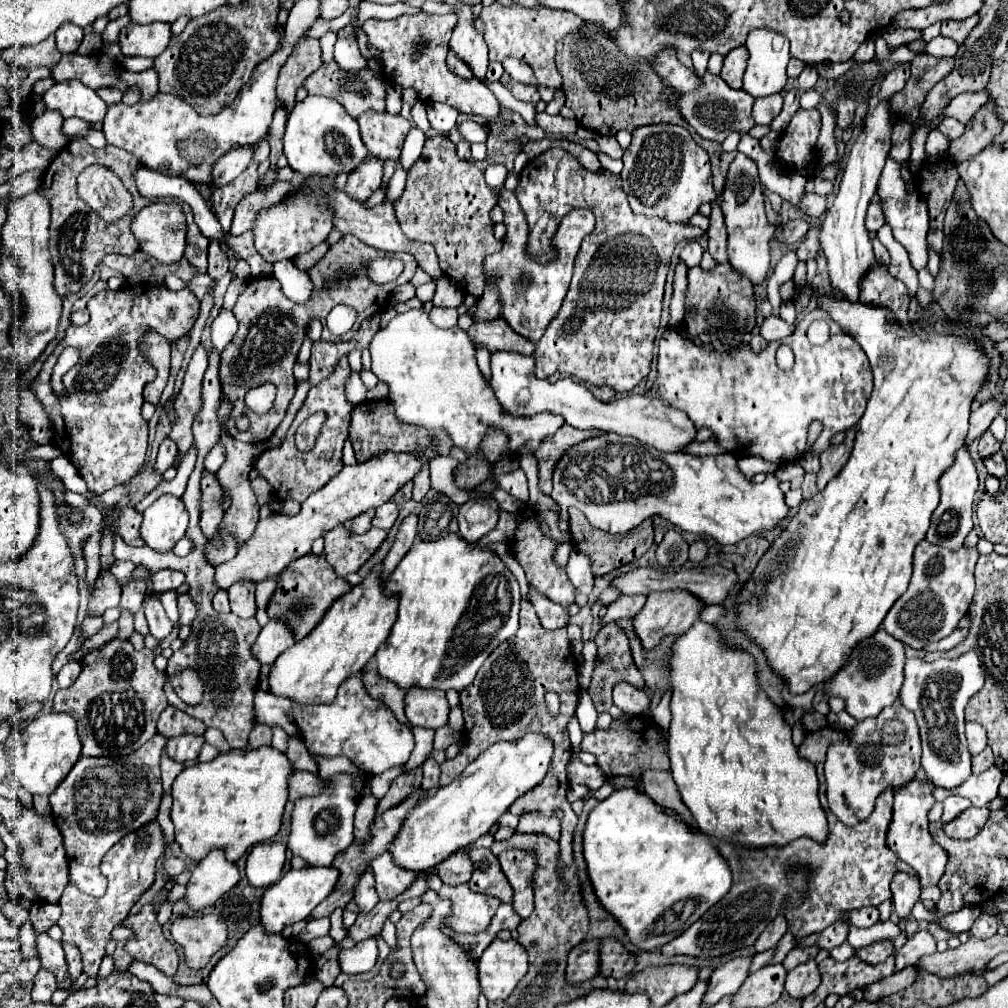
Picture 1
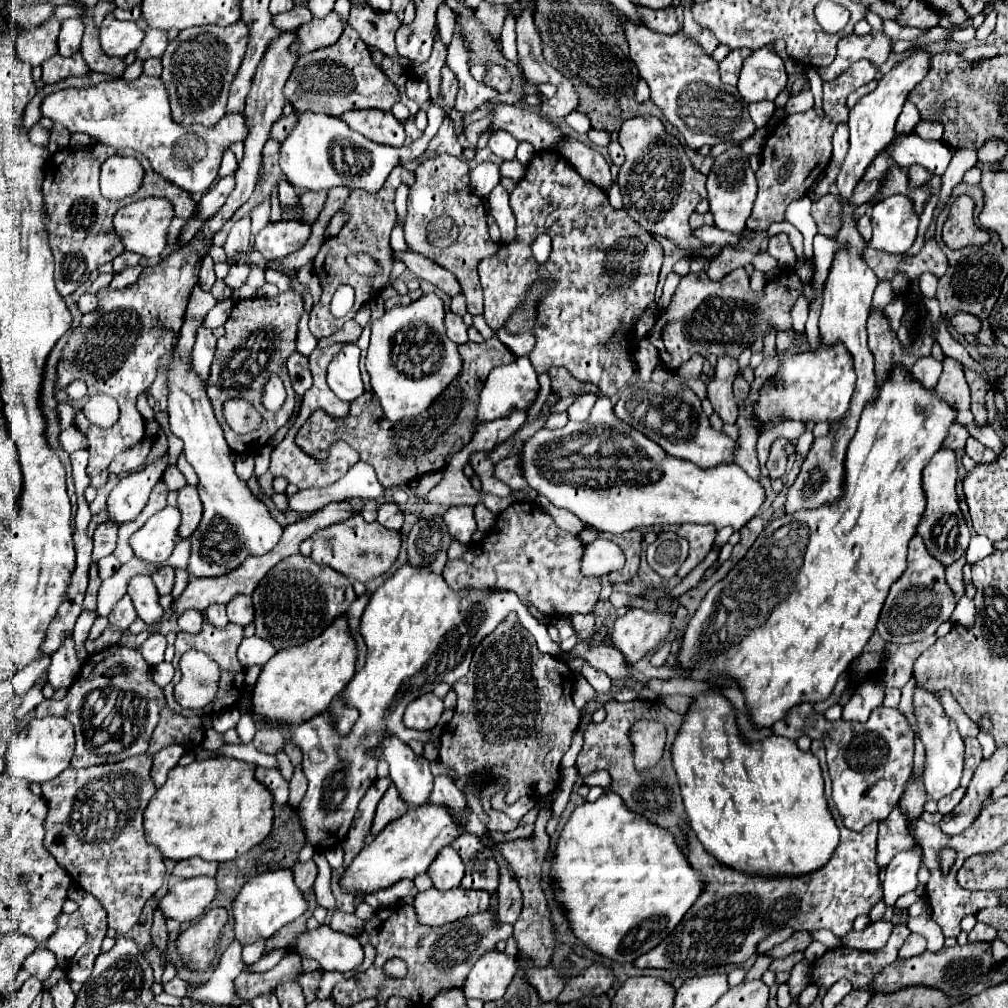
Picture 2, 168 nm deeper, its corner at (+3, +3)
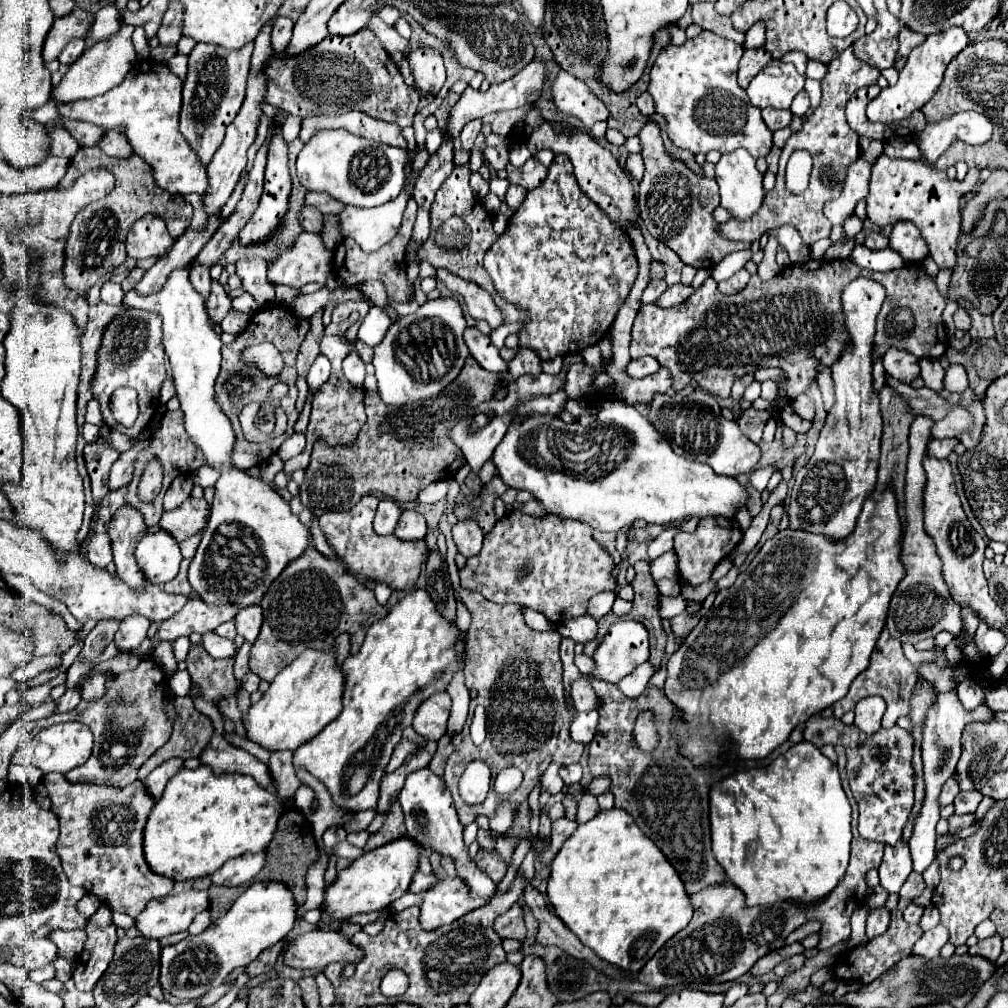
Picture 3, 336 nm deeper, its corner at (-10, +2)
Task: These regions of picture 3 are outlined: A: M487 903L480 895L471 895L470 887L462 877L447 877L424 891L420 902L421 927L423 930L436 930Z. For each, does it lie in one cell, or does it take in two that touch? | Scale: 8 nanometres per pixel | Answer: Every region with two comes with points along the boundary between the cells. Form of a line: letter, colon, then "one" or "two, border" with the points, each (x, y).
A: one

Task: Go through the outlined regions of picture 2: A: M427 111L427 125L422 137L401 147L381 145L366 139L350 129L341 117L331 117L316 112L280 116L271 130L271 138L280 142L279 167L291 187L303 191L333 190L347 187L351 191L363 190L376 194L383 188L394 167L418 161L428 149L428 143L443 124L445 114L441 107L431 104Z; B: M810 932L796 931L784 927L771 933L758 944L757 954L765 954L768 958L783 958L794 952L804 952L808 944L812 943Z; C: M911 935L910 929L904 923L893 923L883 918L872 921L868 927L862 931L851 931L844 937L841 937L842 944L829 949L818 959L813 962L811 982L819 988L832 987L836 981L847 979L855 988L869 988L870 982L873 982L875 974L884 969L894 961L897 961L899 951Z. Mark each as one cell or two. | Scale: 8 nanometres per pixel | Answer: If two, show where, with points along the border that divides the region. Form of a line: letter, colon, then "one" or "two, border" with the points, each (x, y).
A: two, border (299, 114), (296, 124), (281, 144)
B: two, border (795, 932), (779, 942), (764, 953)
C: two, border (893, 925), (886, 942), (875, 951), (859, 950), (842, 944)

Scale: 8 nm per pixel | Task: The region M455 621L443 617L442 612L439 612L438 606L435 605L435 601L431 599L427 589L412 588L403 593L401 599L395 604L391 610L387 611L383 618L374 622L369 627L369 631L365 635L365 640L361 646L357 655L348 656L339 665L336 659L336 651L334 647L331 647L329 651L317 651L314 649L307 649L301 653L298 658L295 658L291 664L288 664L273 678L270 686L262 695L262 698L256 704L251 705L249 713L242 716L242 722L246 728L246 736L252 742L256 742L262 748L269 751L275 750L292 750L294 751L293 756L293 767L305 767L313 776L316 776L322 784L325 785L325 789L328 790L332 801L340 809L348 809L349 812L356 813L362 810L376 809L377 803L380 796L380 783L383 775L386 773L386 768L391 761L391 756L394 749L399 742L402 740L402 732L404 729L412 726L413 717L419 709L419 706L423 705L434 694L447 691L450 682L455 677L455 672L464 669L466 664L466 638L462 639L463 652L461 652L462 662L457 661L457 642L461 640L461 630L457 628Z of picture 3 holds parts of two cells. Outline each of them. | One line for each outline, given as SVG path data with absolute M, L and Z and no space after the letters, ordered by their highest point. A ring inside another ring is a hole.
M412 588L403 593L383 618L369 627L358 654L348 656L342 662L346 676L342 711L333 722L296 748L293 756L293 767L305 767L316 776L340 809L348 809L352 813L376 809L381 780L394 749L402 740L402 732L412 726L419 706L434 694L447 691L455 672L465 667L466 638L462 639L463 661L458 662L457 642L461 640L461 630L457 627L455 621L443 617L442 612L439 612L427 589Z
M307 649L273 678L270 686L249 713L242 716L246 736L269 751L295 751L301 744L328 726L342 711L345 671L336 659L336 651Z

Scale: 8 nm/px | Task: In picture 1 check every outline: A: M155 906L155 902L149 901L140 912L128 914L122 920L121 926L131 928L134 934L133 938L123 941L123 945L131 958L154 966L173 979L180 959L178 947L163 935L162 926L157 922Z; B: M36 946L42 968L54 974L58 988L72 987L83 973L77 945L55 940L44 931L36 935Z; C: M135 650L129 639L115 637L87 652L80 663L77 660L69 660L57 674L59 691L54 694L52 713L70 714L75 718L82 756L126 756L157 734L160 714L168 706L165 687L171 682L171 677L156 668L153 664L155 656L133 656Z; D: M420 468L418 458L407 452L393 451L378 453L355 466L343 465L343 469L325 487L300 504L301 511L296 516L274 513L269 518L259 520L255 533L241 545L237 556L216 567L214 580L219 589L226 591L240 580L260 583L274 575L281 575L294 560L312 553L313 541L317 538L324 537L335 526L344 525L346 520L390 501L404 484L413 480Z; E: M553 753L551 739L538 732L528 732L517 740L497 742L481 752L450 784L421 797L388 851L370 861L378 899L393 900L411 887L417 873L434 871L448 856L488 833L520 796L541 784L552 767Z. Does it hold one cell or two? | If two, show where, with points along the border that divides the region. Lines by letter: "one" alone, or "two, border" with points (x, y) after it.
A: one
B: two, border (62, 942), (61, 946), (64, 953), (67, 977), (73, 981)
C: two, border (80, 662), (80, 672), (72, 684), (69, 687), (59, 689)
D: one
E: two, border (388, 851), (396, 863), (416, 873)

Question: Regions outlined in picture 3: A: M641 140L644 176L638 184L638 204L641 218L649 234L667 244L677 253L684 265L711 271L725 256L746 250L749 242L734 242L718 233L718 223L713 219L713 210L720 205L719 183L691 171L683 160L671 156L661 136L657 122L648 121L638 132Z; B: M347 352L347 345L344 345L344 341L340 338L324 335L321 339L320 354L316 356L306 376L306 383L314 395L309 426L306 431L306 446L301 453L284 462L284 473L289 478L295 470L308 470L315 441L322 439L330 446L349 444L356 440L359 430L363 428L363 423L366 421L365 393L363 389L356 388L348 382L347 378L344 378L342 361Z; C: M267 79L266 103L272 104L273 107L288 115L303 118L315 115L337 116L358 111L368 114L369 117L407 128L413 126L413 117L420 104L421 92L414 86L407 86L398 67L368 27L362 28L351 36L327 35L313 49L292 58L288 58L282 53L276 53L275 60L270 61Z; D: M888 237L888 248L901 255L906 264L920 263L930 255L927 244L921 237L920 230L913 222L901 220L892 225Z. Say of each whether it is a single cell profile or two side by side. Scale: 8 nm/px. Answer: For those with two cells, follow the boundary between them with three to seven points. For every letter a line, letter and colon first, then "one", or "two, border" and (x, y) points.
A: one
B: two, border (320, 353), (328, 360), (330, 372), (328, 377), (312, 392)
C: one
D: one

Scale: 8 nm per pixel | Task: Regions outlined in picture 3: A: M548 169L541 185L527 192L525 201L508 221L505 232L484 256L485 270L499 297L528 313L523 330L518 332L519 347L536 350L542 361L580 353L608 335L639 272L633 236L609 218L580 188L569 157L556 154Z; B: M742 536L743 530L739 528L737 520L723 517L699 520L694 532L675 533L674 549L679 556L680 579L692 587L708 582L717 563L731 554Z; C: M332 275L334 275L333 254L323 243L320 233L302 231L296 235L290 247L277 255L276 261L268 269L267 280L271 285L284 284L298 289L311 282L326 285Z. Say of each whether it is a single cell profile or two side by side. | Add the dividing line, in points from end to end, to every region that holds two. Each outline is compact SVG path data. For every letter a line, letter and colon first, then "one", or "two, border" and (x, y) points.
A: one
B: one
C: one

